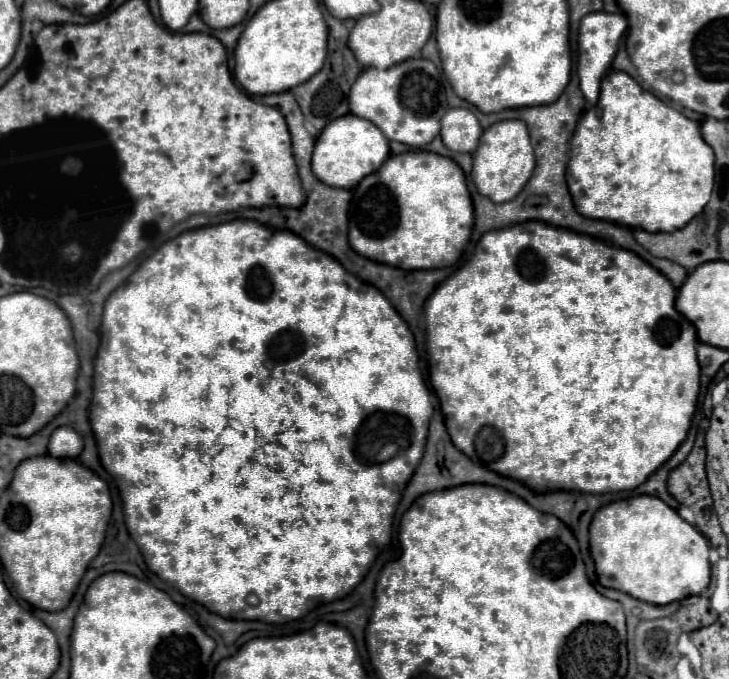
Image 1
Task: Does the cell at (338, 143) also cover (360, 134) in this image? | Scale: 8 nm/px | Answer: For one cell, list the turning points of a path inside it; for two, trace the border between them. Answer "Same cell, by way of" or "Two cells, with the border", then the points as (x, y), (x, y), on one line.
Same cell, by way of (353, 146)

